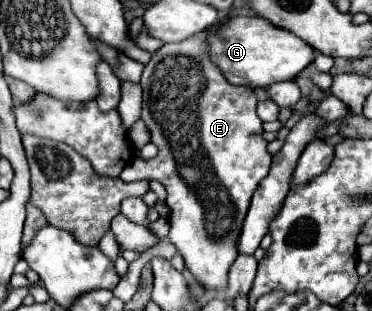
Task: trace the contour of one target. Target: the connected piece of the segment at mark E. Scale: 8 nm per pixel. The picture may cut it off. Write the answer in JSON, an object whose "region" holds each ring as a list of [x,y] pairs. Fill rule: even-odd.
{"region":[[[193,36],[177,44],[165,44],[153,54],[149,66],[145,66],[141,76],[143,88],[143,112],[141,120],[151,130],[151,142],[159,148],[159,154],[151,160],[133,160],[119,174],[123,180],[157,180],[167,190],[169,206],[169,240],[175,244],[177,252],[185,260],[185,268],[193,280],[203,290],[225,292],[227,272],[235,262],[239,250],[237,240],[241,236],[243,220],[249,210],[249,200],[263,176],[267,176],[271,166],[271,154],[267,150],[267,140],[263,138],[263,126],[255,112],[257,96],[247,86],[229,84],[223,74],[215,68],[207,54],[203,52],[205,38]]]}

